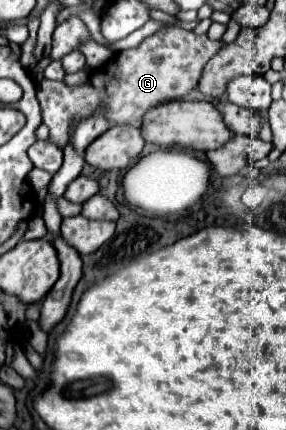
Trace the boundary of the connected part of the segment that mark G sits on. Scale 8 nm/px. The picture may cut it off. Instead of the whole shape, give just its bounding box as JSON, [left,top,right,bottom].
[37,26,225,150]

